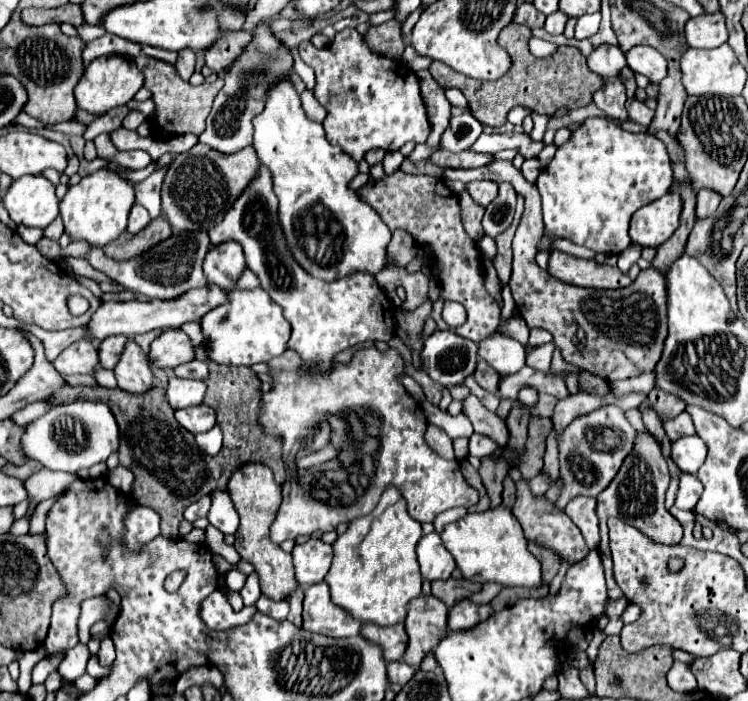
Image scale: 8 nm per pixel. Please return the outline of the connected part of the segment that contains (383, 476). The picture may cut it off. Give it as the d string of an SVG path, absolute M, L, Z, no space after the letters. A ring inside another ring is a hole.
M289 349L271 359L269 367L273 369L275 387L273 393L265 393L263 397L265 407L259 415L259 423L265 427L265 431L271 431L283 439L283 461L287 471L287 479L283 483L283 503L271 525L271 539L275 543L297 539L299 535L313 535L315 531L335 531L339 523L351 523L353 519L371 513L389 485L401 491L407 501L409 515L419 523L431 523L439 513L451 507L477 505L479 493L465 481L460 463L439 457L427 445L427 421L423 409L397 381L397 375L403 373L403 359L395 349L385 353L377 349L361 349L351 363L339 365L335 373L319 373L313 369L311 379L295 375L301 361ZM351 435L355 435L355 447L351 447ZM309 455L315 457L311 457L313 465L297 465Z

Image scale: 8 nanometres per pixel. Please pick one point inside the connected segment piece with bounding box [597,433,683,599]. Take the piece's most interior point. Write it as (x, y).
(637, 495)

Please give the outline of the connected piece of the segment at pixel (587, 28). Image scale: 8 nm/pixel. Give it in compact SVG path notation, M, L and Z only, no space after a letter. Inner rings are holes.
M601 13L579 17L577 25L575 25L575 39L587 39L587 37L595 35L599 29L599 21L601 21Z

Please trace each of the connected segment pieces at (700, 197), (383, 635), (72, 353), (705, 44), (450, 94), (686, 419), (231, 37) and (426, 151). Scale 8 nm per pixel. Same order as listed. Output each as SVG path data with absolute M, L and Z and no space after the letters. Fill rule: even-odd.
M701 189L697 193L697 219L705 219L715 213L721 197L717 193L711 193L709 189Z
M403 623L393 627L379 627L379 625L363 625L361 637L369 643L375 643L383 649L383 657L387 663L399 661L407 647L407 635Z
M89 339L77 341L75 345L69 345L65 351L59 353L59 357L53 361L55 369L63 375L77 375L77 373L93 373L99 363L97 349Z
M721 13L699 15L685 23L685 41L689 47L713 49L727 41L729 33L725 27L725 17Z
M447 89L445 95L447 95L447 99L453 107L459 107L461 111L469 111L469 103L467 103L467 99L463 97L463 93L459 89Z
M683 411L679 417L667 421L667 423L663 425L663 429L665 429L665 433L667 433L667 437L669 437L671 441L677 441L677 439L683 437L683 435L693 435L693 433L695 433L691 415L689 415L687 411Z
M239 31L239 33L221 33L221 39L205 51L205 65L217 73L225 71L235 57L243 51L243 47L251 41L251 33Z
M423 143L423 145L417 145L407 159L413 161L413 163L417 163L417 161L423 161L423 159L429 159L429 155L431 155L433 151L437 151L437 149L429 149L429 147Z

